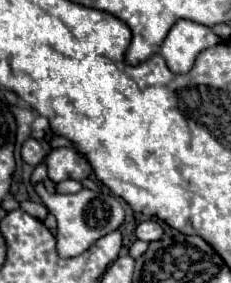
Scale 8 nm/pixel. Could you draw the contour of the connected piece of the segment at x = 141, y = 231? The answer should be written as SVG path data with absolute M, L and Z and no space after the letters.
M147 220L147 222L141 222L141 224L137 226L135 234L137 234L137 238L143 240L143 242L153 242L153 240L159 240L159 238L163 236L163 228L161 228L157 222Z

